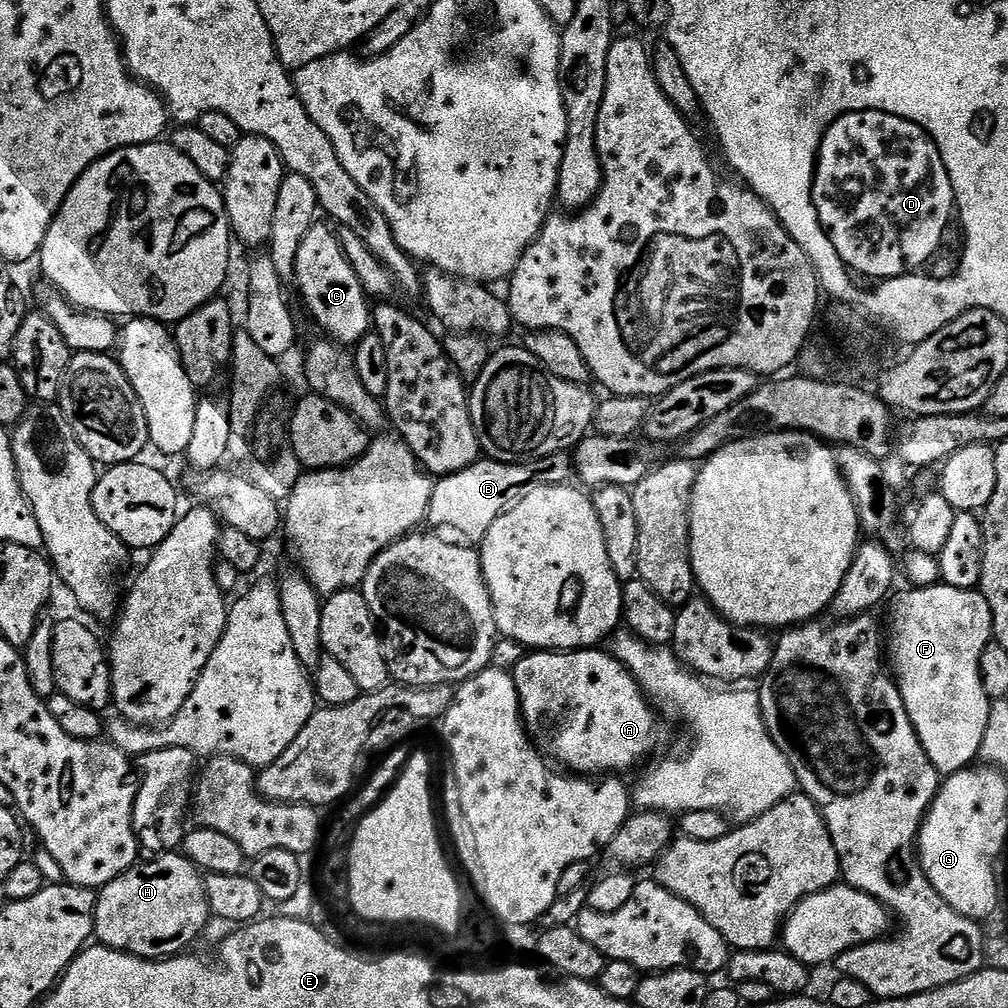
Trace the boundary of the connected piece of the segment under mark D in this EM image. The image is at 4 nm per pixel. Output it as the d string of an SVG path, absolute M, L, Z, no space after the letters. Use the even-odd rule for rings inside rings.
M847 112L832 123L816 158L812 201L842 262L853 273L873 276L876 282L919 273L923 269L920 267L939 250L948 219L954 216L950 174L928 129L885 112Z

